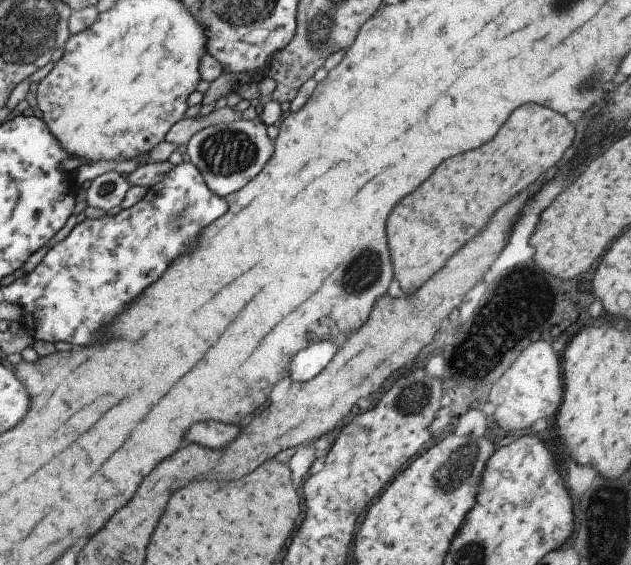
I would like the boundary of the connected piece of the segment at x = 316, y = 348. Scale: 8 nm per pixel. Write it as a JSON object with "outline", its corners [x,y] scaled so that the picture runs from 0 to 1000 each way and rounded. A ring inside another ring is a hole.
{"outline":[[[510,602],[494,607],[460,634],[455,650],[456,667],[464,676],[491,673],[515,650],[531,623],[532,612],[526,604]]]}

